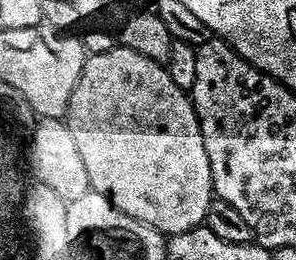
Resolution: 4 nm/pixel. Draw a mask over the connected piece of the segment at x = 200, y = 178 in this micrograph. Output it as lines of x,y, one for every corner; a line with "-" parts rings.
120,44
111,52
88,55
79,84
71,92
67,121
87,168
90,187
107,196
115,208
166,236
204,223
205,213
215,201
207,148
203,148
192,97
171,80
162,63
147,60
147,56
139,56
139,52
131,52
131,48

